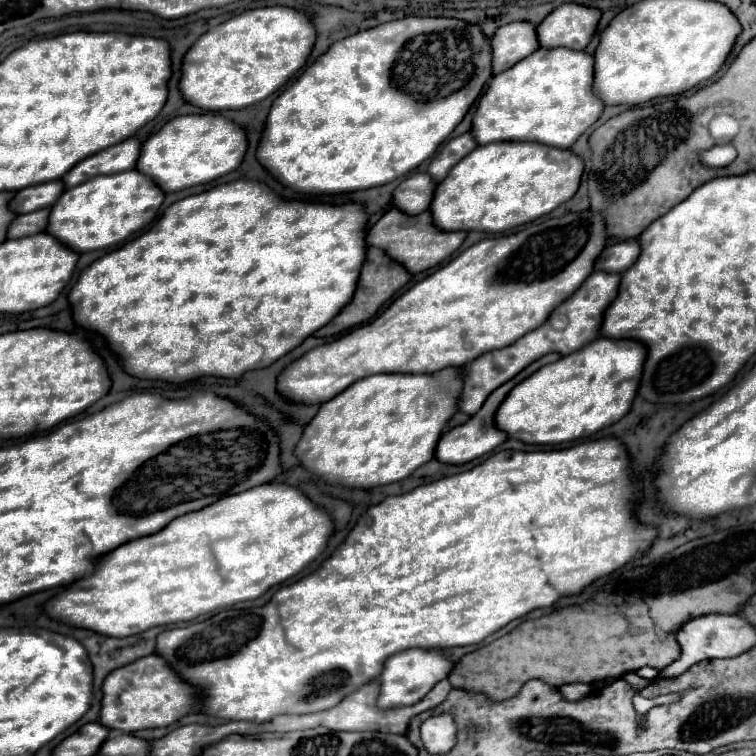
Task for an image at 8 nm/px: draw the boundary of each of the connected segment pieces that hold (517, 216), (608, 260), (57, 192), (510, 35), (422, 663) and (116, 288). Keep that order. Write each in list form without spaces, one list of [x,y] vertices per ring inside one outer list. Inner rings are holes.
[[[497,141],[479,145],[471,155],[467,155],[451,173],[437,185],[435,197],[431,203],[431,213],[443,229],[465,229],[465,231],[487,231],[501,233],[525,223],[531,223],[547,213],[551,213],[561,203],[569,201],[581,183],[583,175],[583,157],[569,149],[537,145],[535,141]]]
[[[635,241],[613,243],[601,253],[601,257],[597,261],[597,269],[623,273],[623,271],[627,271],[627,267],[631,267],[637,261],[639,255],[641,255],[641,245]]]
[[[61,179],[49,181],[49,183],[41,183],[41,185],[33,185],[27,189],[21,189],[13,201],[11,201],[11,209],[17,215],[23,213],[31,213],[35,209],[43,209],[43,207],[53,207],[55,201],[61,197],[61,193],[65,191],[65,185]]]
[[[515,21],[503,25],[491,37],[491,47],[495,49],[495,75],[511,65],[519,63],[523,57],[539,49],[537,25],[531,21]]]
[[[407,649],[407,651],[395,653],[393,657],[389,657],[385,661],[383,673],[379,675],[381,689],[379,689],[379,697],[377,697],[377,707],[387,711],[387,709],[401,707],[401,705],[415,705],[415,703],[419,703],[431,691],[431,687],[437,681],[447,677],[447,673],[451,671],[451,665],[453,663],[447,661],[443,651]]]
[[[239,179],[239,181],[231,181],[231,183],[223,183],[223,185],[217,185],[205,193],[199,193],[199,195],[191,195],[191,197],[185,197],[177,203],[173,203],[165,213],[163,217],[145,233],[141,233],[139,237],[127,241],[123,247],[99,257],[97,261],[93,261],[87,269],[81,271],[77,283],[71,287],[69,291],[69,303],[73,307],[73,319],[77,325],[85,327],[85,329],[91,329],[91,331],[97,331],[101,333],[107,341],[109,341],[109,347],[119,353],[119,357],[123,359],[123,365],[125,365],[125,371],[139,377],[139,379],[165,379],[165,381],[171,381],[171,383],[183,383],[183,381],[189,381],[189,379],[195,379],[195,377],[203,377],[203,375],[215,375],[215,377],[241,377],[245,371],[251,371],[251,369],[263,369],[263,367],[269,367],[271,363],[275,363],[277,359],[281,359],[283,355],[287,355],[289,351],[293,351],[295,347],[299,347],[309,335],[313,335],[317,329],[325,327],[351,299],[353,299],[353,293],[357,289],[357,281],[359,281],[359,273],[361,273],[361,267],[365,263],[365,257],[367,257],[367,221],[369,221],[369,213],[367,209],[361,205],[361,203],[341,203],[341,205],[331,205],[331,203],[321,203],[321,201],[301,201],[301,199],[283,199],[279,197],[275,191],[269,189],[267,183],[263,181],[255,181],[255,179]]]

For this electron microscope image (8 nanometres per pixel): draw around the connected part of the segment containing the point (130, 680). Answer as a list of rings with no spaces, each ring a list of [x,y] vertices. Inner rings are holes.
[[[147,655],[125,667],[115,669],[105,677],[101,691],[103,699],[99,723],[103,727],[107,725],[107,729],[117,729],[125,733],[167,727],[189,711],[193,711],[197,703],[195,691],[187,683],[183,683],[159,655]]]

